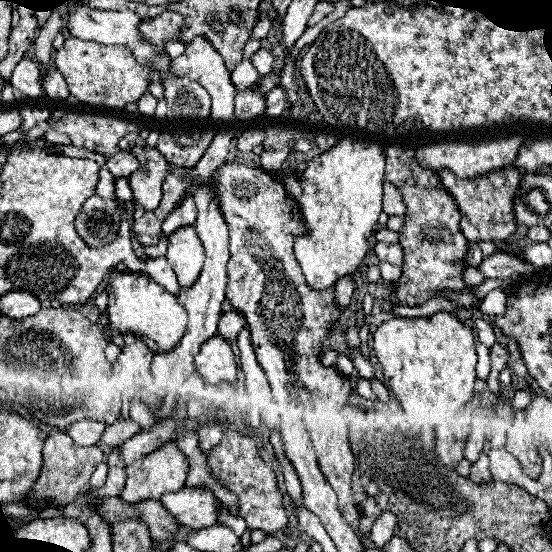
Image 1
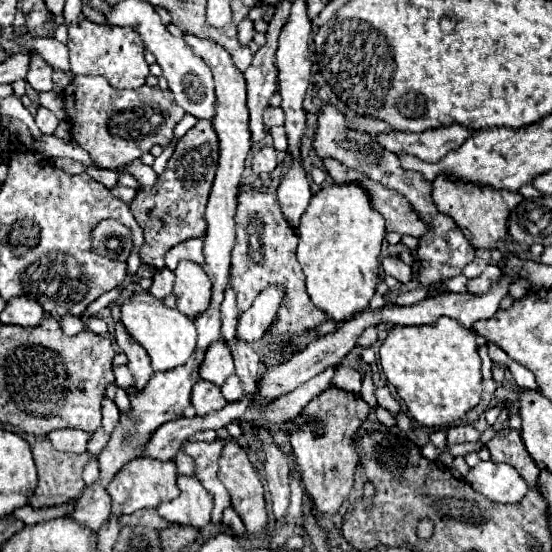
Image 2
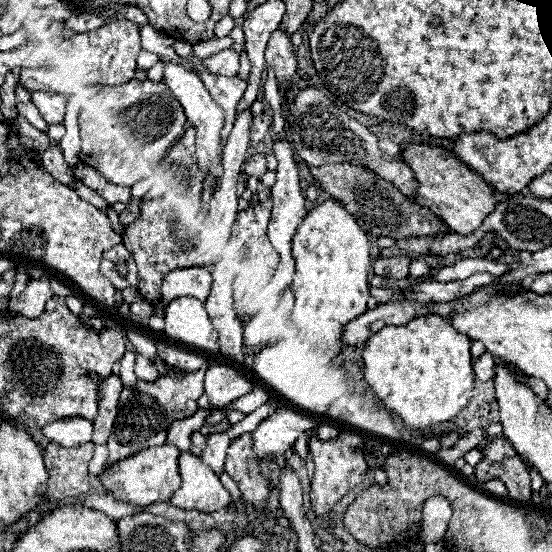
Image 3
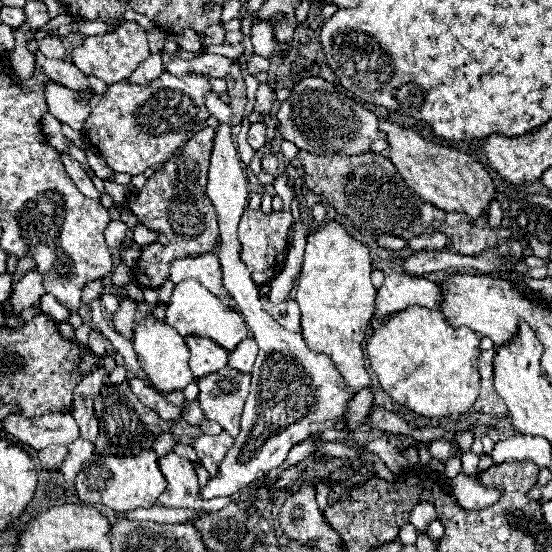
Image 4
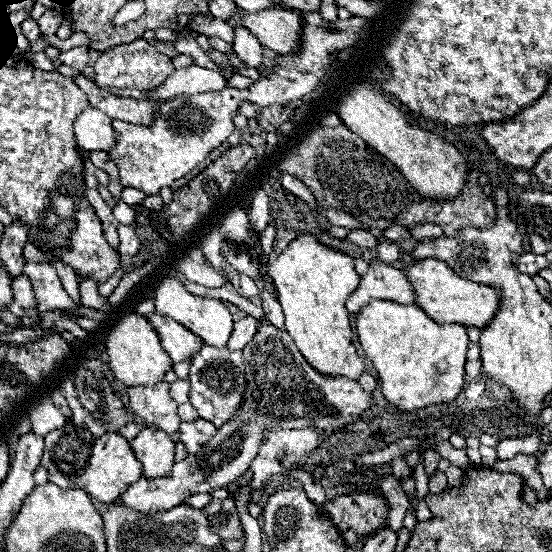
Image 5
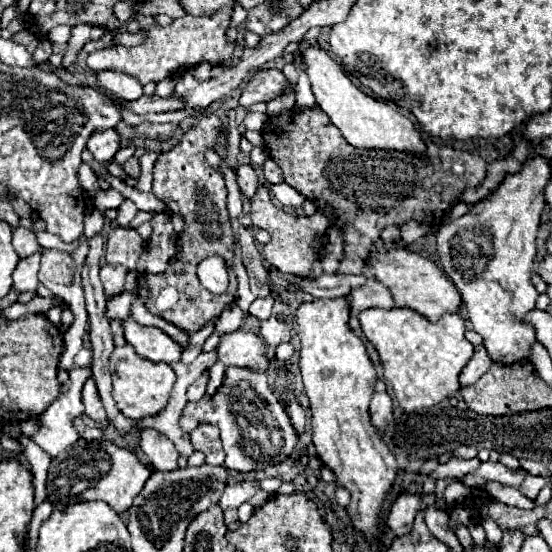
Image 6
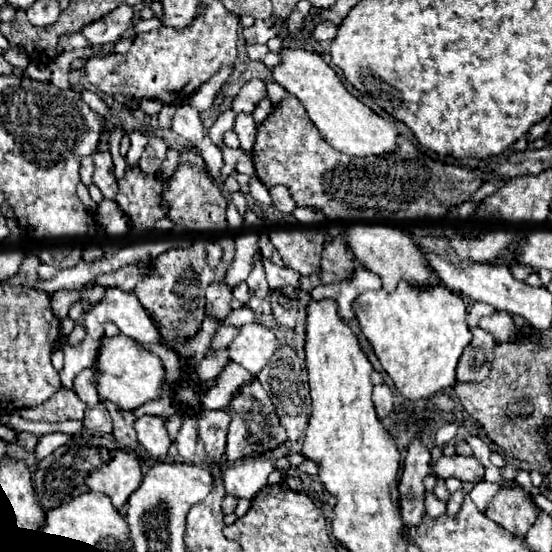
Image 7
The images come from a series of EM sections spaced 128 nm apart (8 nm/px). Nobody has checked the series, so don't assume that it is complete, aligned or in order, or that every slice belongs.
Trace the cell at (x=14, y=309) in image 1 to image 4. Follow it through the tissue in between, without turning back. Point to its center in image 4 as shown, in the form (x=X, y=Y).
(x=30, y=288)

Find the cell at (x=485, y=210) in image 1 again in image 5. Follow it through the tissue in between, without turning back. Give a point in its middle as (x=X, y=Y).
(x=434, y=166)

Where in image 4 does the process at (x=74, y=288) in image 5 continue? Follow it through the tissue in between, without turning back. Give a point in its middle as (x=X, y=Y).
(x=28, y=263)

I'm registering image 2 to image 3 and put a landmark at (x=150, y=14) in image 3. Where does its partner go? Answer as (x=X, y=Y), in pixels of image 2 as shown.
(x=158, y=14)

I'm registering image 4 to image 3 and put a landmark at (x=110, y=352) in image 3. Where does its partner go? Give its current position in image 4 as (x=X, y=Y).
(x=97, y=362)

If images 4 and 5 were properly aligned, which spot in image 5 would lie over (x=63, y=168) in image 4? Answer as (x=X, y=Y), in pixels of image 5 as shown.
(x=75, y=178)

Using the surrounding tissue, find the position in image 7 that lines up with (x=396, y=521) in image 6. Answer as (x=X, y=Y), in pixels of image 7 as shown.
(x=396, y=514)

